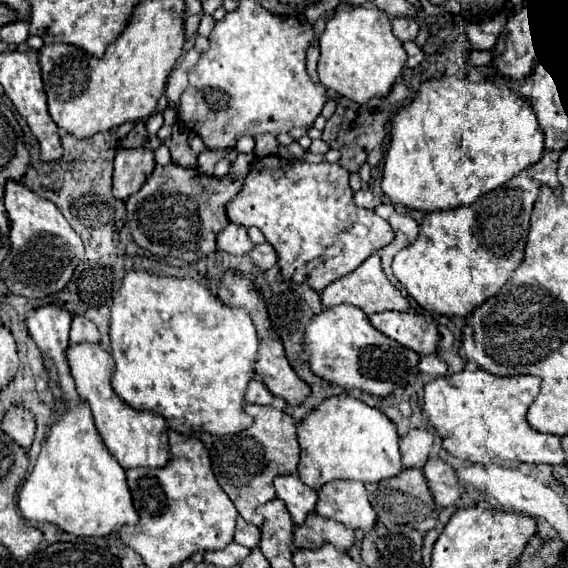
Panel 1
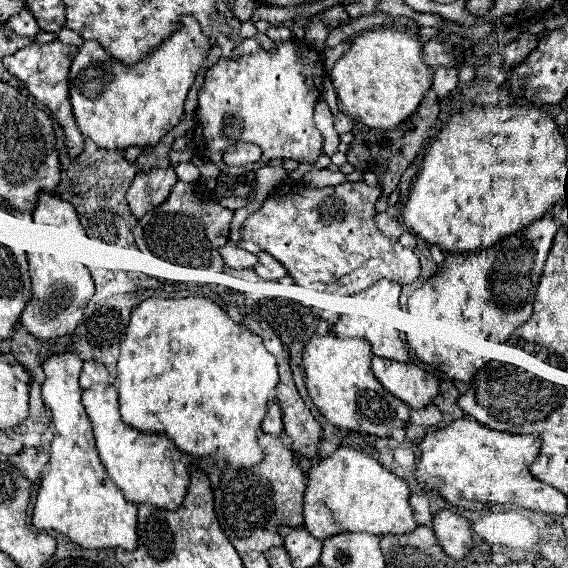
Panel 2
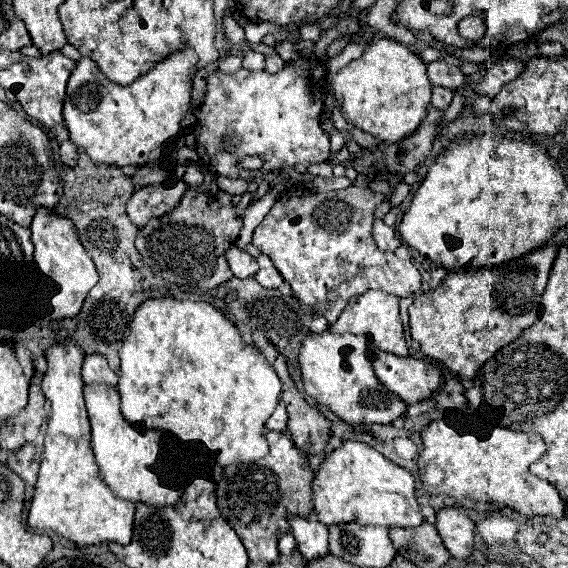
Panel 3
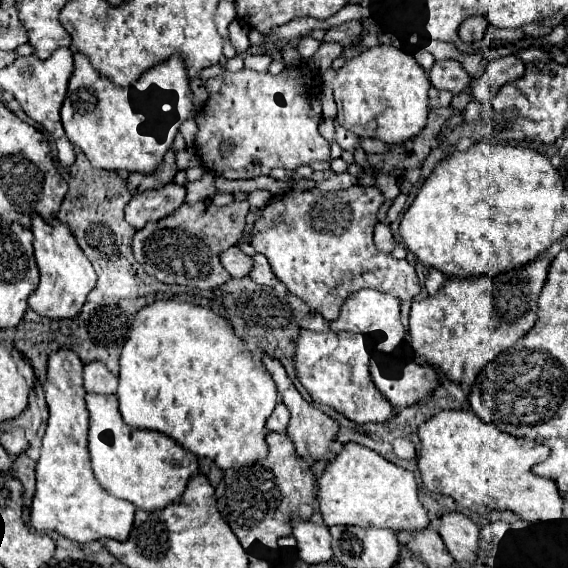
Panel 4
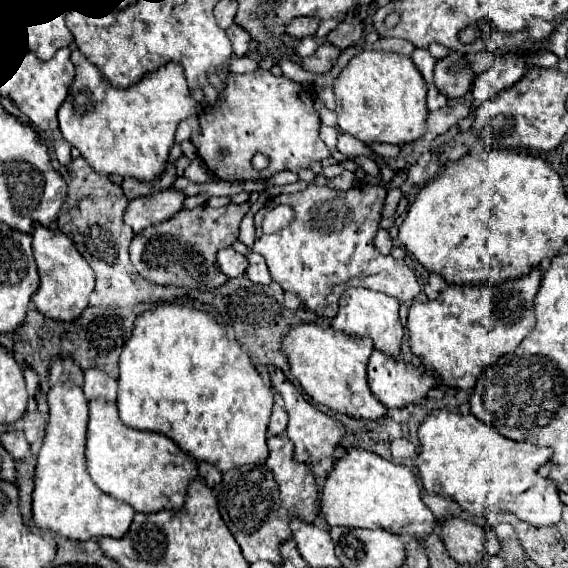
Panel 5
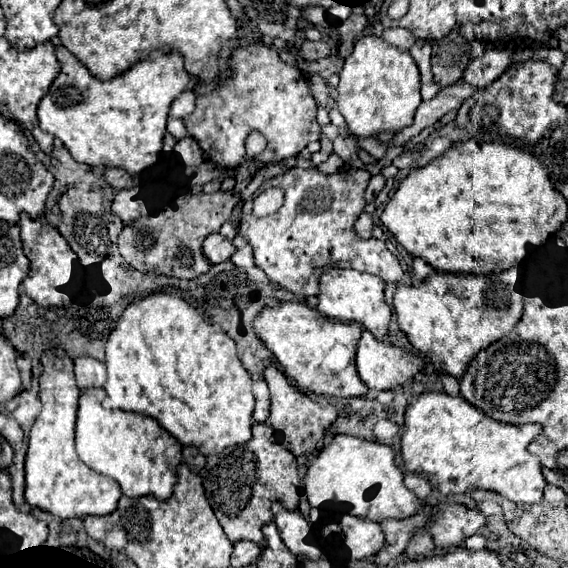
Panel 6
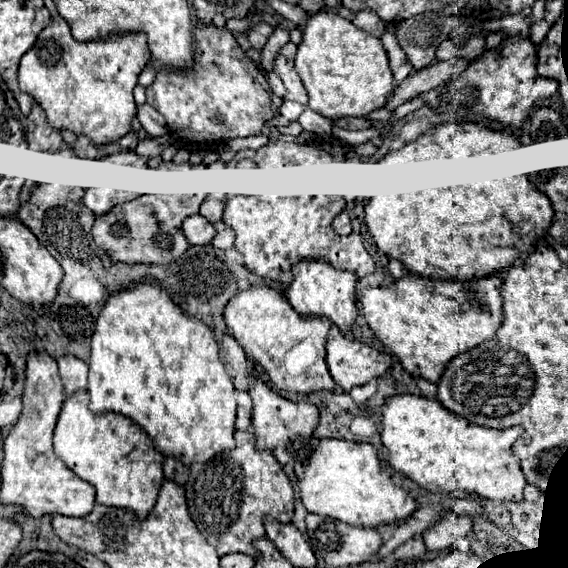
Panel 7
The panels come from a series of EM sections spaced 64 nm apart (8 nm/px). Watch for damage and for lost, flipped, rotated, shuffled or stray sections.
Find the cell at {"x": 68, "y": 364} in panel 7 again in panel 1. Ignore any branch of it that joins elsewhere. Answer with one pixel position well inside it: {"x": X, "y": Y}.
{"x": 83, "y": 330}

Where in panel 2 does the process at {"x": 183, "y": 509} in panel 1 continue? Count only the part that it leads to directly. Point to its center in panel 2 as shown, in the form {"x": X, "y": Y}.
{"x": 180, "y": 555}

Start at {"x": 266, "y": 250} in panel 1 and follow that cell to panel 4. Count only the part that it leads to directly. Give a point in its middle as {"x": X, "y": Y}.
{"x": 262, "y": 273}

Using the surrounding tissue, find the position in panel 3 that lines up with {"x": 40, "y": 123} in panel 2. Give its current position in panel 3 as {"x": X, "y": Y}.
{"x": 37, "y": 137}

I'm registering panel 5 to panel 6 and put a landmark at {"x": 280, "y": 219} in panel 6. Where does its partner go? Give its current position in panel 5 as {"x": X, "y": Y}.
{"x": 293, "y": 235}

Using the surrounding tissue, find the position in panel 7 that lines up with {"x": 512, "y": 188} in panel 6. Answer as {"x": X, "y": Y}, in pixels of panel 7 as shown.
{"x": 493, "y": 186}

